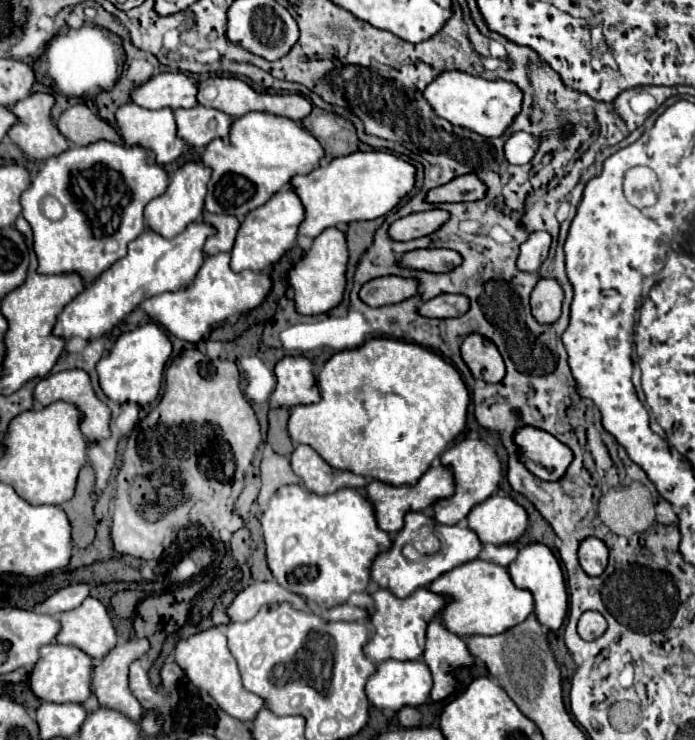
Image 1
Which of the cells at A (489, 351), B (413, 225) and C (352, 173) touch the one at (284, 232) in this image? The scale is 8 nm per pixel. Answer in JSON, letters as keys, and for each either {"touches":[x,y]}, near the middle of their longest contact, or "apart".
{"A":"apart","B":"apart","C":{"touches":[301,203]}}

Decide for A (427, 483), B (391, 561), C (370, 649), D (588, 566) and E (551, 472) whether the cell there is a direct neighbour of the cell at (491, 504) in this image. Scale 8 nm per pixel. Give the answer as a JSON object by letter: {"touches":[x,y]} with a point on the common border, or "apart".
{"A":"apart","B":{"touches":[474,532]},"C":"apart","D":"apart","E":"apart"}

